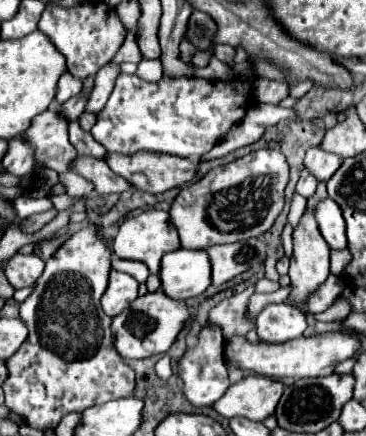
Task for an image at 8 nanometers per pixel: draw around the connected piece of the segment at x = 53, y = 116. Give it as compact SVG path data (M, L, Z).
M51 107L37 115L31 127L23 133L23 137L35 145L35 159L57 173L71 171L71 161L77 157L77 151L69 141L67 127L67 117L63 119L59 107Z

